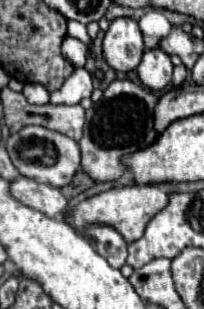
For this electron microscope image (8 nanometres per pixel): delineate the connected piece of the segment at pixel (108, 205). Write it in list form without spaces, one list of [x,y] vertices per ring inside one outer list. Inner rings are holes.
[[[149,184],[149,186],[123,186],[123,188],[111,188],[107,192],[101,192],[97,196],[91,196],[83,202],[79,202],[77,206],[65,210],[63,218],[67,224],[71,224],[81,236],[85,234],[85,228],[91,224],[107,224],[113,226],[123,238],[125,242],[135,242],[137,238],[143,236],[145,224],[149,222],[151,216],[155,216],[159,210],[165,208],[167,204],[167,196],[169,196],[171,188],[167,186],[157,186],[157,184]]]

